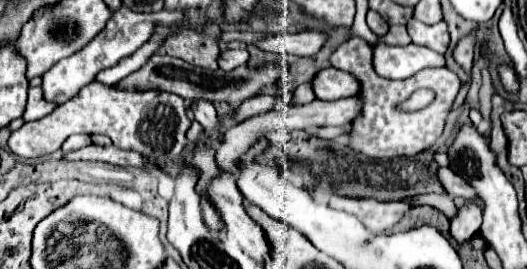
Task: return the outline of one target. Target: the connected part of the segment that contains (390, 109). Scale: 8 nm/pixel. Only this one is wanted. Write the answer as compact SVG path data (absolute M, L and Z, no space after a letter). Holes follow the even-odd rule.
M351 39L347 45L341 45L331 55L329 63L335 69L351 73L361 83L361 91L359 91L361 113L351 123L347 145L351 151L363 153L373 161L387 161L393 157L411 157L411 155L417 155L419 151L433 147L443 133L445 119L449 115L453 99L461 89L459 77L449 69L423 69L405 81L389 81L379 77L371 69L371 47L363 39ZM423 87L435 93L433 105L427 105L419 111L401 111L399 105L407 101L407 97L411 97L415 89L423 89Z

